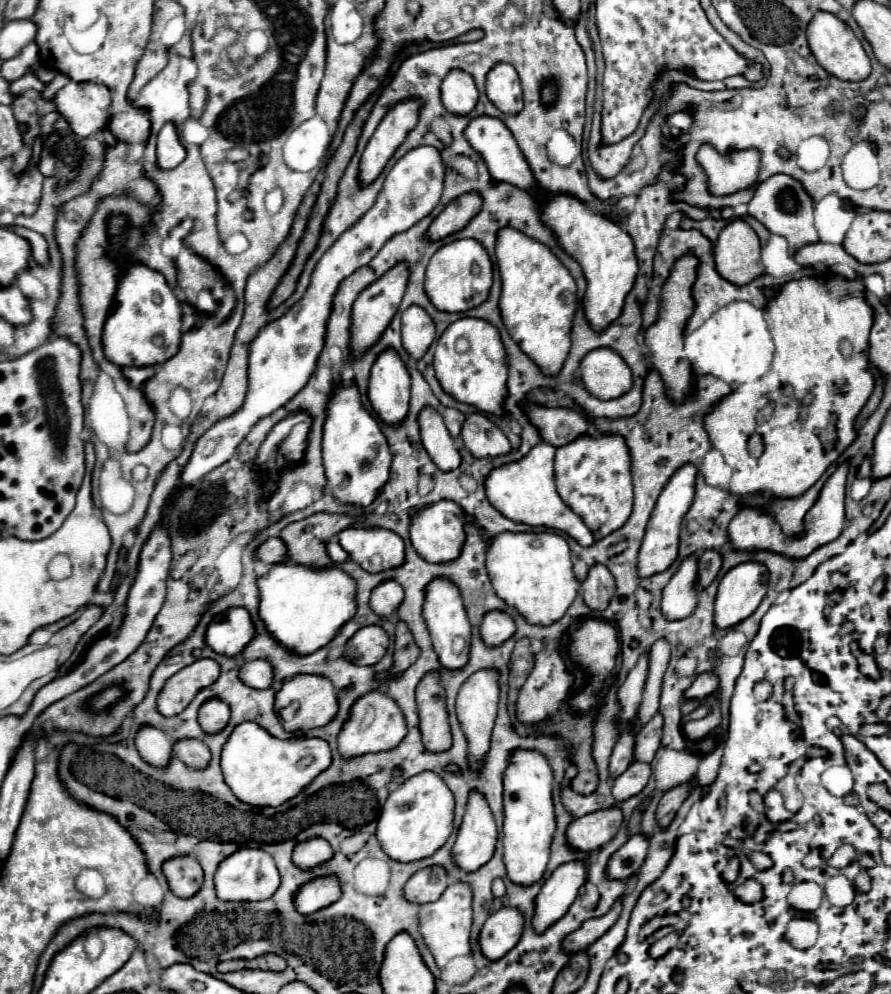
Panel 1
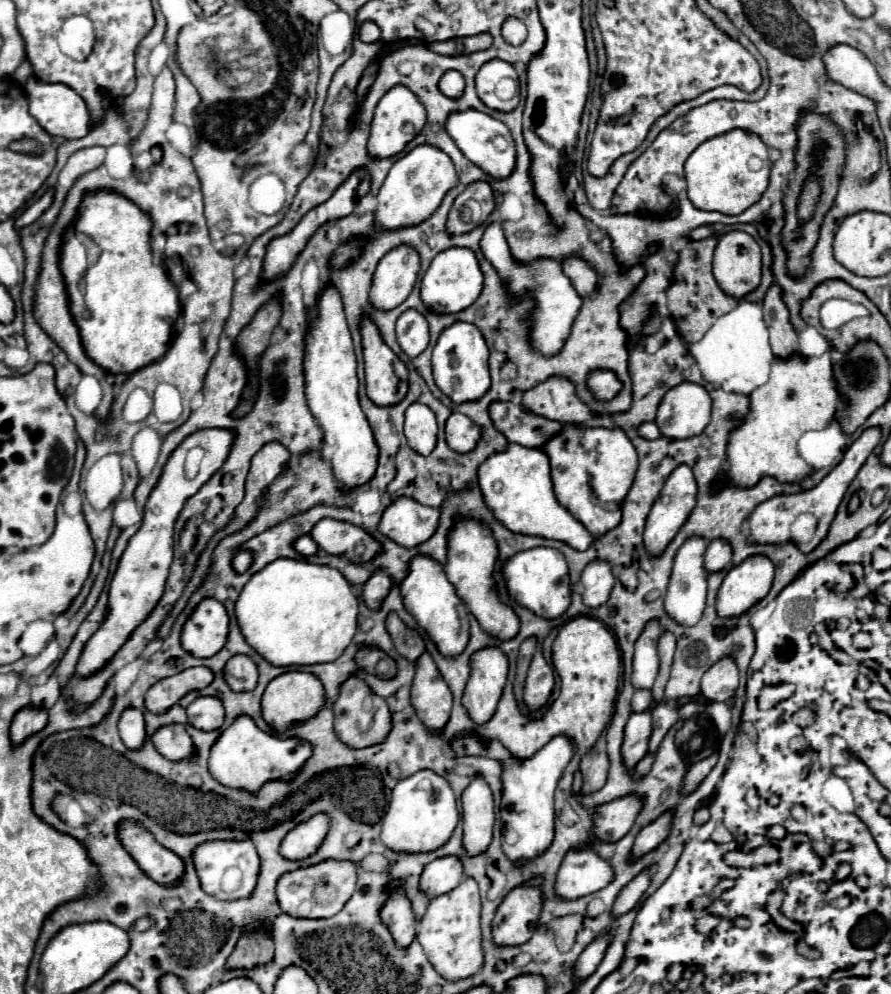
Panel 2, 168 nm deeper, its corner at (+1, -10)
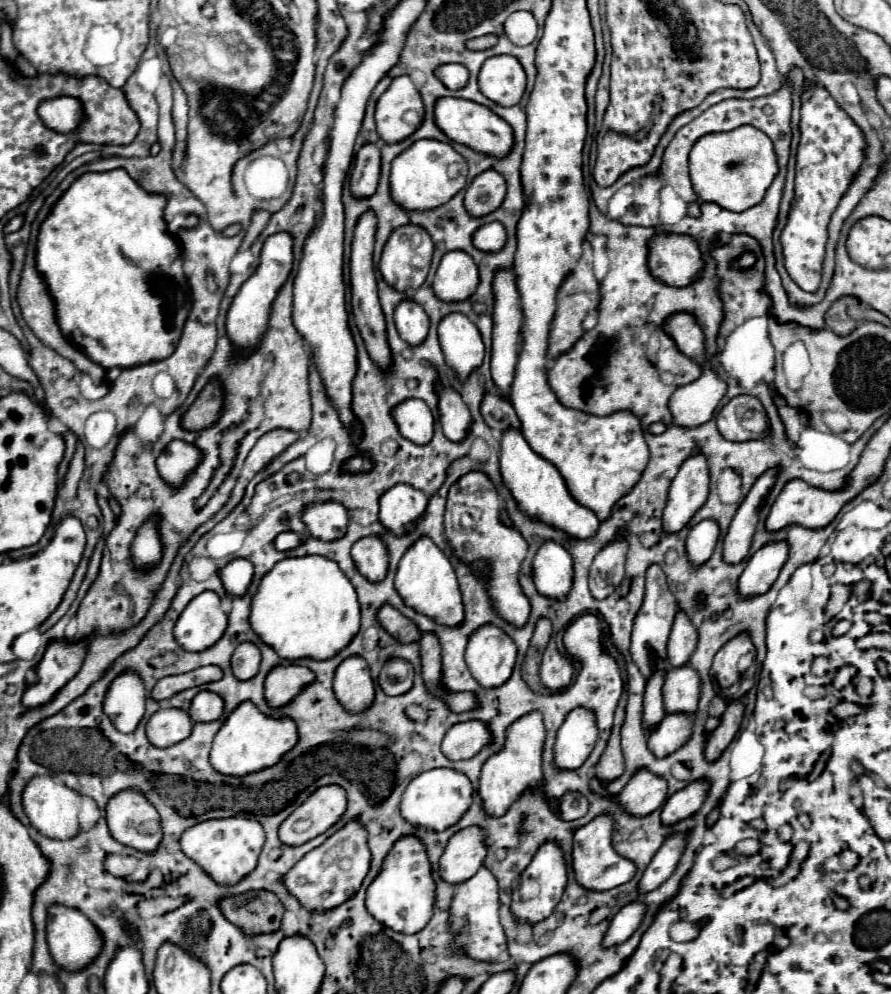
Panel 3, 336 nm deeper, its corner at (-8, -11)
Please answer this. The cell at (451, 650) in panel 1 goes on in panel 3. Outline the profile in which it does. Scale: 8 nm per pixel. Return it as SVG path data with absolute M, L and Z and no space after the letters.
M421 537L409 551L401 557L399 569L395 575L395 589L405 601L405 605L413 607L417 613L431 617L435 623L447 627L459 627L465 619L463 595L457 583L455 569L447 555L427 537Z

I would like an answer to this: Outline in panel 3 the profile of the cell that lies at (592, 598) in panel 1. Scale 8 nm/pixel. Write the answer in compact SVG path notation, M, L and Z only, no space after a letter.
M621 539L609 543L597 553L589 571L589 589L595 599L609 597L615 591L615 587L623 581L625 555L627 543Z

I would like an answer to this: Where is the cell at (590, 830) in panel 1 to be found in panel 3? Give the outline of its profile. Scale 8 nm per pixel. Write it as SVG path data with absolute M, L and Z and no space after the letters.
M641 769L633 775L633 779L625 785L621 795L617 795L617 803L629 811L629 815L645 817L659 809L667 799L667 783L665 779Z

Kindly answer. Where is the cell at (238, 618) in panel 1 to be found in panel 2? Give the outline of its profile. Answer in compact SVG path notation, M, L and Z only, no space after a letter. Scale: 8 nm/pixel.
M204 598L182 626L180 642L186 652L198 658L216 654L228 636L228 614L214 598Z

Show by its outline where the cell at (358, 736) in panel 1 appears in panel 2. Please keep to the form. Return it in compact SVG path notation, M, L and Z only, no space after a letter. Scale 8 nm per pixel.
M350 676L348 680L344 680L340 684L340 692L338 692L338 698L334 702L334 720L336 720L334 730L336 730L338 738L352 748L380 744L384 740L384 734L388 734L390 724L392 724L384 698L376 696L366 686L366 682L358 676Z

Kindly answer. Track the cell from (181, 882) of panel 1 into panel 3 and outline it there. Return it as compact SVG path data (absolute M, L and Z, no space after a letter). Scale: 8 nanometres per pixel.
M121 791L107 803L107 825L111 835L141 853L157 851L163 831L159 813L141 793Z

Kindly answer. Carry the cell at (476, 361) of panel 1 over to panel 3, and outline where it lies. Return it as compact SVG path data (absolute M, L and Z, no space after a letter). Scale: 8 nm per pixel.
M449 313L439 323L439 343L445 355L445 363L459 377L467 379L485 357L485 343L477 327L469 317L461 313Z

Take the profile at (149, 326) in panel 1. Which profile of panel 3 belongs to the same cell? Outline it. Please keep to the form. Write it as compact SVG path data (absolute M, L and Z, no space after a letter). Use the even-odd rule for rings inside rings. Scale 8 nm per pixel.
M123 169L85 173L67 189L39 229L37 269L43 273L43 279L55 299L59 327L75 347L105 369L133 369L167 359L175 351L175 337L169 329L169 311L177 307L177 295L169 295L169 299L165 299L153 283L153 269L181 265L179 245L169 237L163 219L165 205L165 197L149 197L149 193L143 191ZM77 217L85 219L77 223ZM77 237L83 241L83 247L77 247Z

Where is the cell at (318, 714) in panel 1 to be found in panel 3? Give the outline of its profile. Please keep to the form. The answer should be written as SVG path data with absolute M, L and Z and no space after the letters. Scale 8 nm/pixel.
M301 665L275 667L265 679L265 699L269 707L279 709L289 705L297 697L297 691L313 683L313 679L315 679L313 671Z

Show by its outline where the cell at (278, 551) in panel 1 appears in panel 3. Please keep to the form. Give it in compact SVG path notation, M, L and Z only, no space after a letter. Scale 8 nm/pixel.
M233 559L221 569L221 581L229 595L243 595L253 579L253 565L249 559Z

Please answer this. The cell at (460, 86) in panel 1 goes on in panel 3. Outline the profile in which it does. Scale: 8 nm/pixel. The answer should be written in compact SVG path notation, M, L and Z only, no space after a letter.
M449 63L449 65L437 67L435 75L437 75L437 77L443 81L443 85L449 87L449 89L461 89L461 87L465 87L465 83L469 81L469 71L467 71L467 67L457 65L457 63Z

